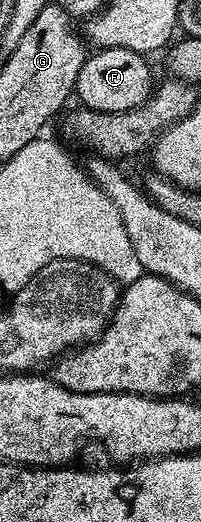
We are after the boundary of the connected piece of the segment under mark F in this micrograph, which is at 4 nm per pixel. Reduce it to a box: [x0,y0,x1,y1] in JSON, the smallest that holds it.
[74,47,152,113]

